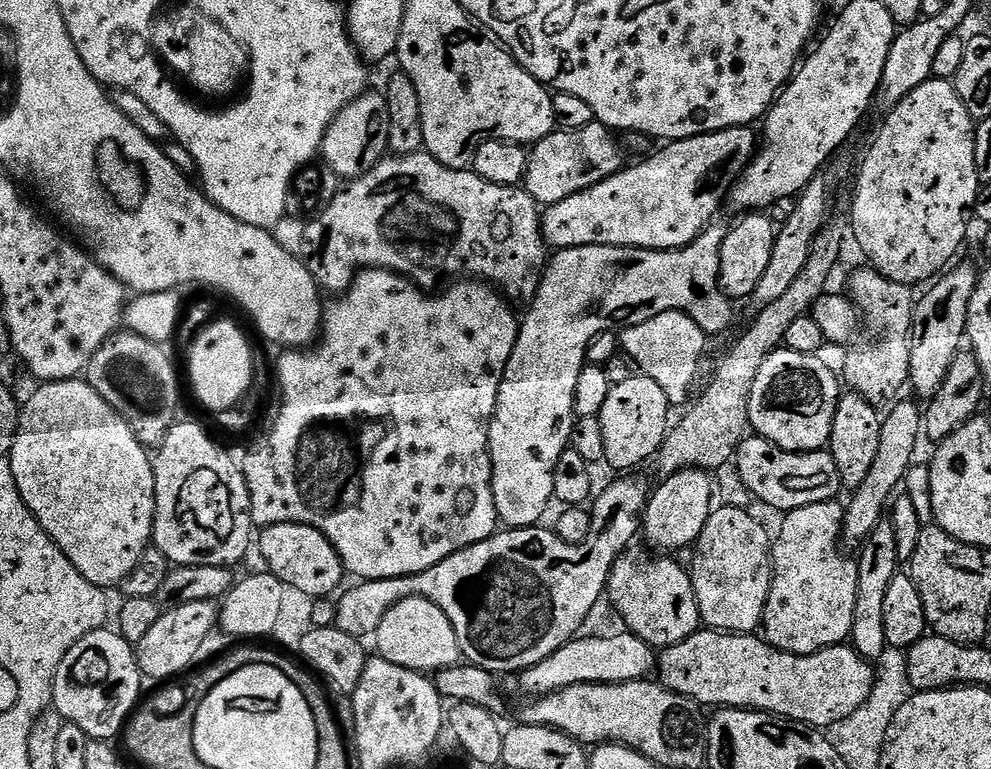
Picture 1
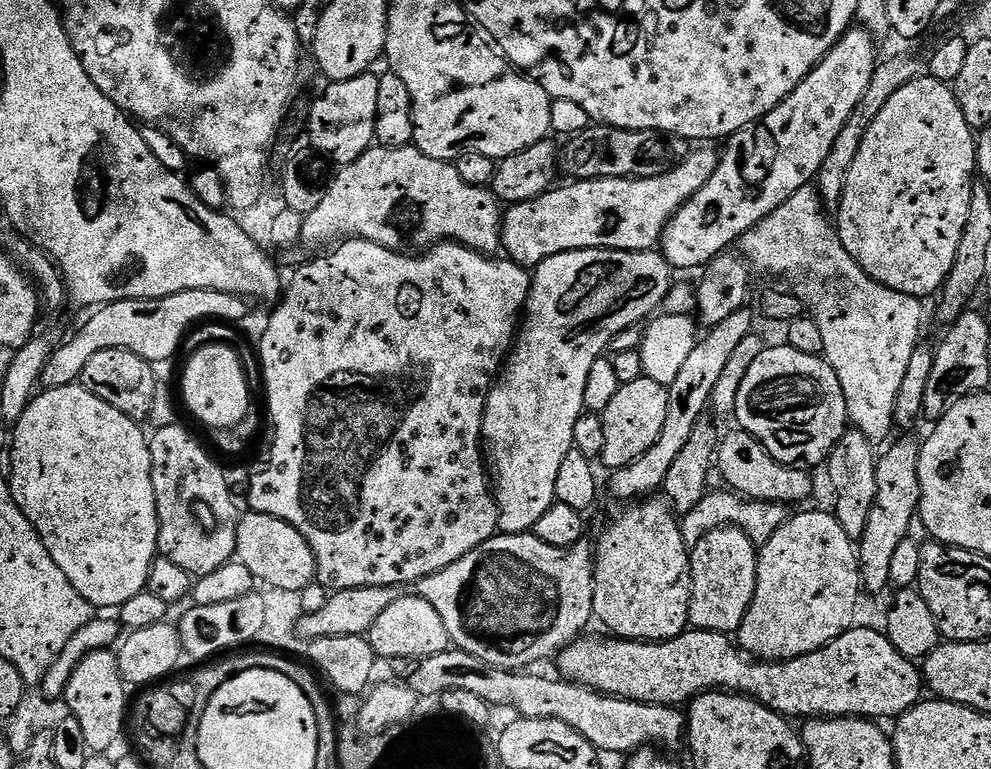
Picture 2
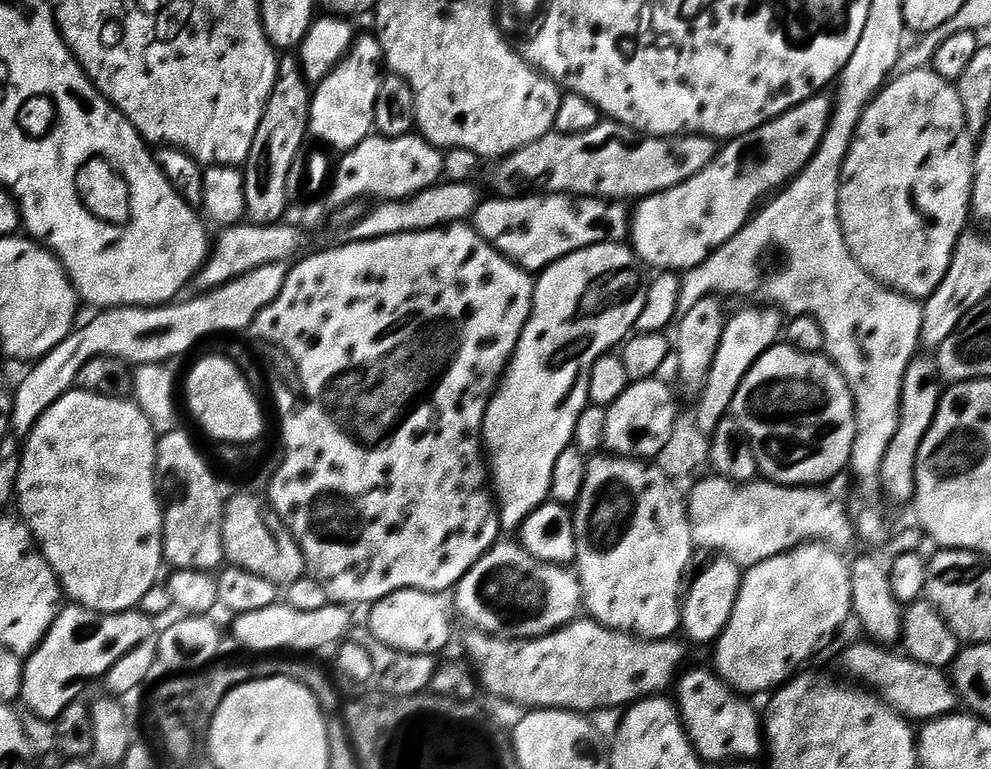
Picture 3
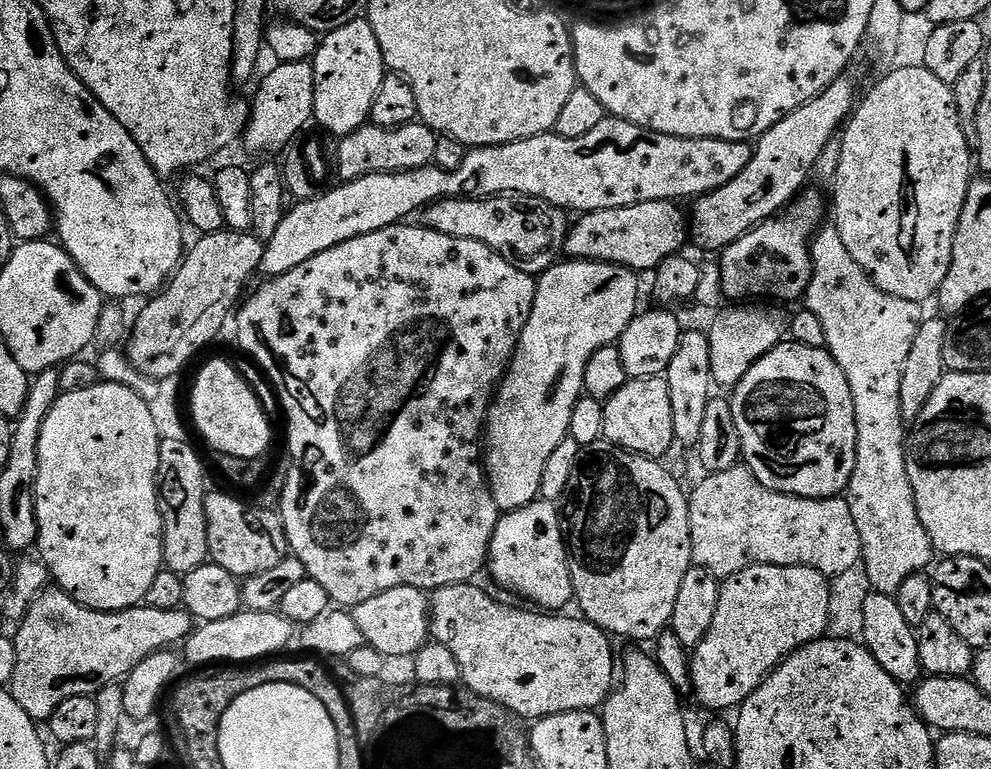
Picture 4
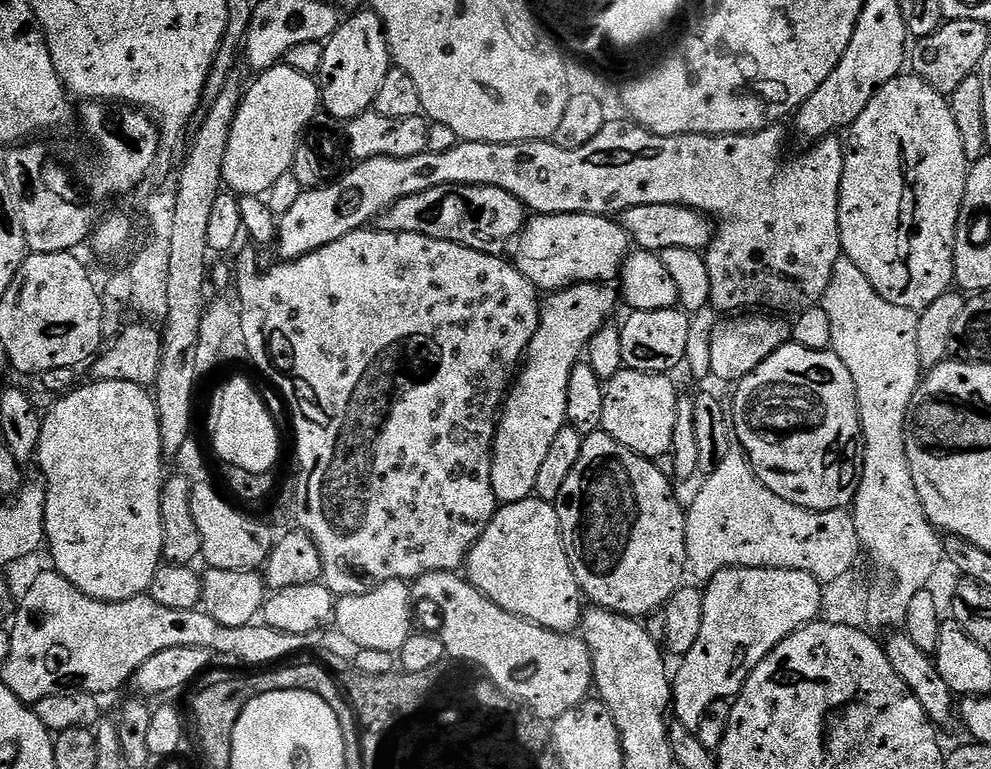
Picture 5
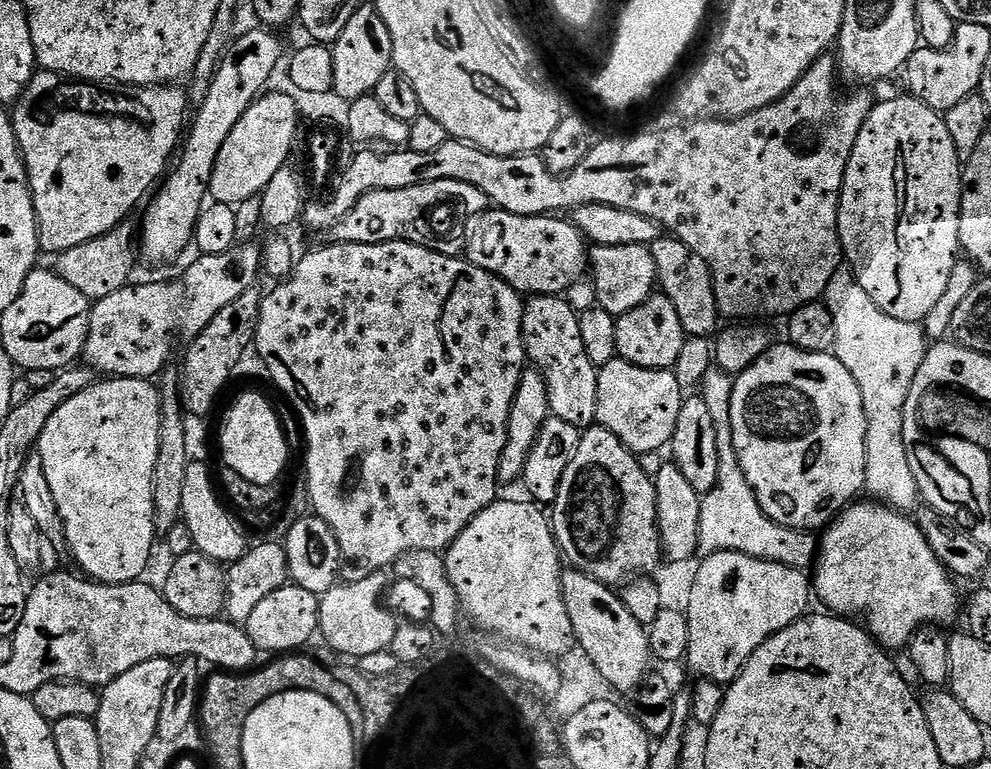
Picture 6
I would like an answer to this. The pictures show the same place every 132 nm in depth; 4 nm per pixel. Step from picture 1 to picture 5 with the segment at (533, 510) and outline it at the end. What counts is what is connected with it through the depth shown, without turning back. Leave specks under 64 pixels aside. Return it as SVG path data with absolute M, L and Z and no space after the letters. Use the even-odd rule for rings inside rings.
M571 284L541 303L538 330L502 405L492 443L490 482L501 505L522 502L535 493L538 469L558 430L566 426L570 374L585 355L590 338L613 319L616 300L618 304L617 289L607 284Z

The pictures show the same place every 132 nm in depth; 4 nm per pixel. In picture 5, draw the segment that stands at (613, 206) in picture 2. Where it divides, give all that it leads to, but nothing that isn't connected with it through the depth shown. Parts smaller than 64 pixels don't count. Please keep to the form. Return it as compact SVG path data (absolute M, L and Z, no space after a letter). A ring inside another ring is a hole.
M443 184L434 186L434 190L422 190L422 194L410 194L410 198L402 198L394 202L378 217L378 228L382 232L409 232L410 234L426 234L435 240L445 240L485 252L491 256L504 256L504 247L511 245L526 223L524 204L501 188L482 186L481 184Z

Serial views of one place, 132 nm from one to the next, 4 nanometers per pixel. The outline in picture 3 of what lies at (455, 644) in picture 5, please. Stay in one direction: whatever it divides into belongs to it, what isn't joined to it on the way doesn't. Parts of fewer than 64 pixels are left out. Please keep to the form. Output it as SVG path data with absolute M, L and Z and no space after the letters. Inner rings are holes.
M577 618L565 628L533 640L509 640L477 630L468 634L467 659L483 691L485 688L492 698L501 696L525 704L528 710L554 708L592 714L588 712L595 708L623 709L637 700L667 693L685 667L679 639L646 640L616 632L591 618Z

